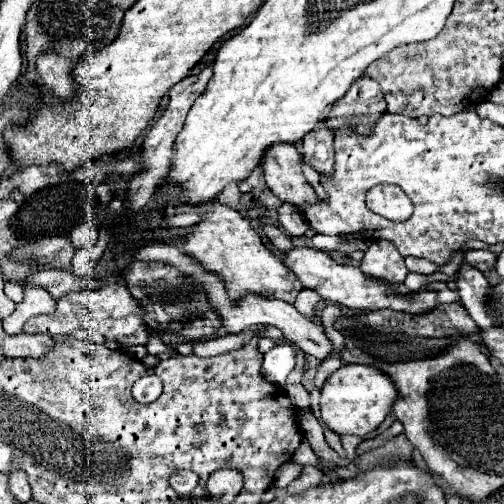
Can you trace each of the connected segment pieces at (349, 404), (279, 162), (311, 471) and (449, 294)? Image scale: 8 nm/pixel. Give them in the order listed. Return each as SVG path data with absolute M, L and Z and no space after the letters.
M342 364L322 386L320 414L324 424L340 436L366 436L384 422L384 418L392 410L394 400L396 388L378 368L364 364Z
M278 144L272 148L272 152L264 158L262 170L268 188L282 202L290 202L300 208L318 202L316 192L302 174L300 154L292 144Z
M304 466L302 476L300 476L298 480L294 480L286 490L288 490L290 494L302 494L302 492L306 492L308 488L318 486L318 484L322 482L322 476L324 476L324 474L322 474L316 466Z
M434 282L434 284L428 284L428 288L432 288L432 290L436 288L436 292L438 292L438 302L460 302L458 292L448 290L448 288L446 288L446 284Z

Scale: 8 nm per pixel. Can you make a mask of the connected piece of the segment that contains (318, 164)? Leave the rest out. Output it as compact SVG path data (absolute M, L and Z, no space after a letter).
M316 128L304 136L302 148L304 162L310 164L320 176L332 176L334 172L334 136L332 132L324 132L324 128Z

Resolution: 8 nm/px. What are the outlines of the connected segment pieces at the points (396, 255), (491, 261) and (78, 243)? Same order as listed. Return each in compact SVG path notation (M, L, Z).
M388 240L372 242L364 254L364 260L360 262L360 268L368 276L384 280L386 284L398 284L408 274L404 256L400 256L400 252Z
M470 250L464 254L464 262L480 272L488 272L488 266L496 264L496 256L490 250Z
M82 224L82 226L78 226L70 232L70 240L72 240L74 250L94 246L96 240L98 240L98 230L96 230L94 224Z

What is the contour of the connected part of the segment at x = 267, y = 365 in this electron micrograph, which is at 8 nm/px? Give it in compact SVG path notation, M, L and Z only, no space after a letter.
M284 342L264 354L262 376L264 376L264 380L268 380L276 386L284 386L286 376L294 370L294 364L296 364L294 346L290 346L290 342Z

